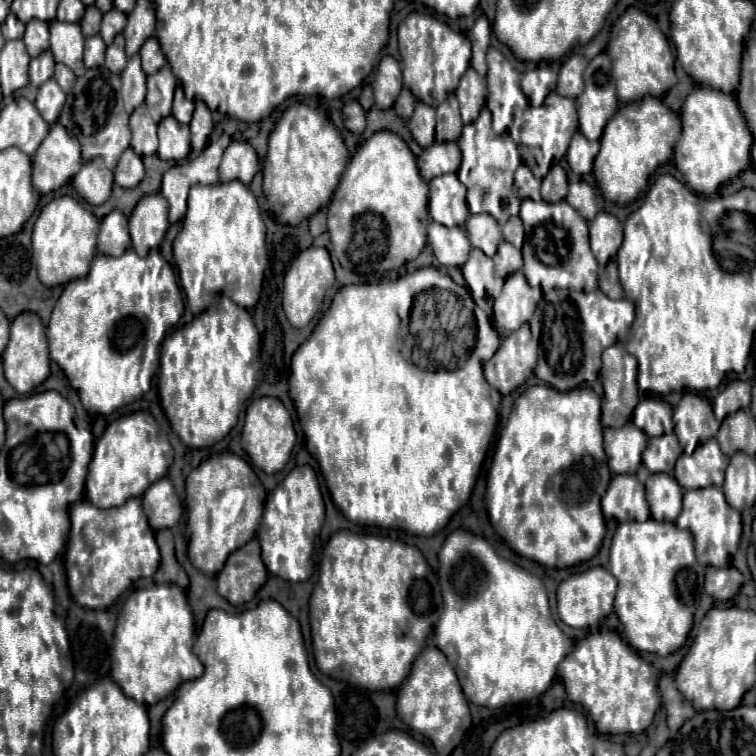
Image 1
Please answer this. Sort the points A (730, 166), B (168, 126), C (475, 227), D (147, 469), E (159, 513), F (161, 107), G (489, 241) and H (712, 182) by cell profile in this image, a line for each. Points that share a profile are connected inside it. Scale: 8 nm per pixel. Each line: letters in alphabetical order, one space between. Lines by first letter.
A H
B
C G
D
E
F

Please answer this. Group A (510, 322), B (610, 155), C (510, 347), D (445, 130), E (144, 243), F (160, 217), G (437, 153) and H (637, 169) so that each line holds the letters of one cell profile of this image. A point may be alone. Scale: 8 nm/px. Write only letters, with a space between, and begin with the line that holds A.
A
B H
C
D
E F
G

